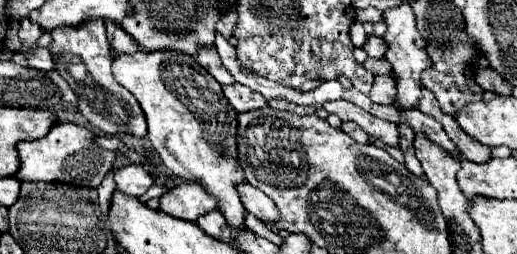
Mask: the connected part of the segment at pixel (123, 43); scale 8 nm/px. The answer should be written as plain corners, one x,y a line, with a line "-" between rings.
106,22
106,28
108,28
108,40
116,54
132,54
140,50
140,46
122,28
118,28
116,22

